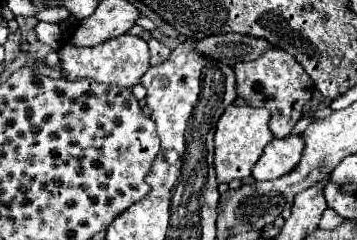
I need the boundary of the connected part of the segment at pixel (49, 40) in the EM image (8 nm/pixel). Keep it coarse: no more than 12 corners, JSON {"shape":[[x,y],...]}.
{"shape":[[39,21],[39,40],[58,50],[59,24]]}

